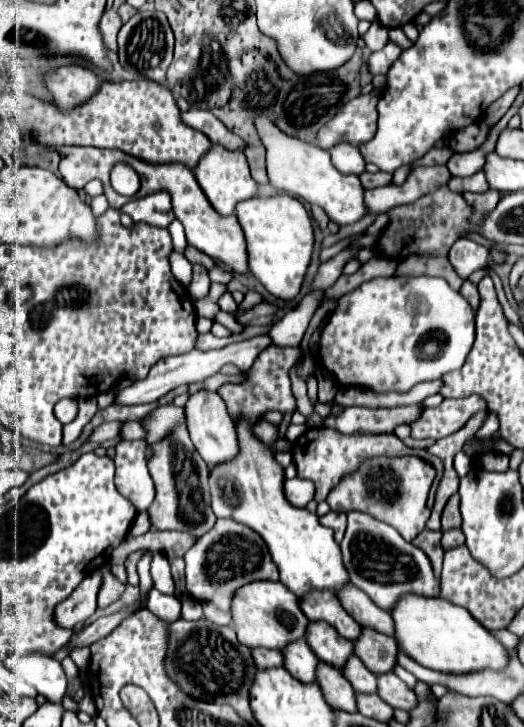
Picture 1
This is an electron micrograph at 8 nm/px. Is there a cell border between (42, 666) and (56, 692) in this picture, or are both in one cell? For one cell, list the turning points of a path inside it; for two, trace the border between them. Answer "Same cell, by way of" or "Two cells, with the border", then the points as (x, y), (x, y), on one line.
Same cell, by way of (42, 684)

